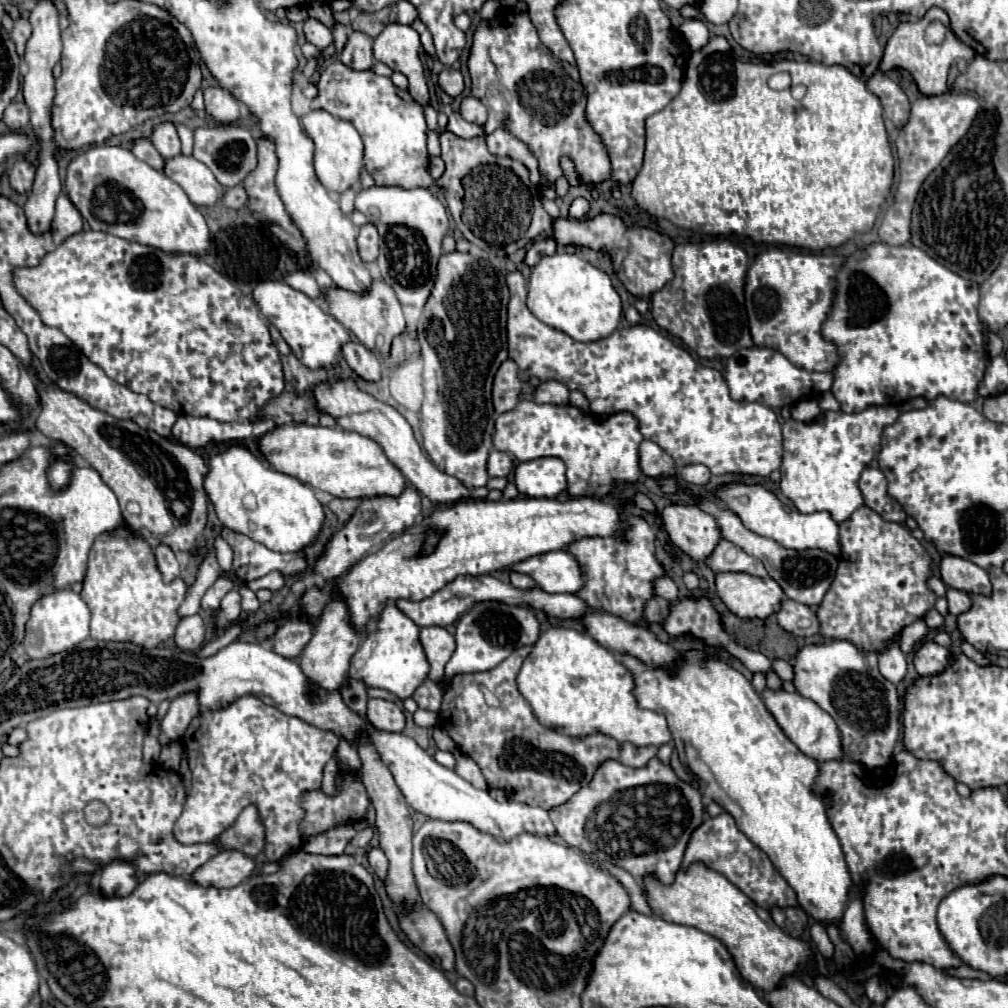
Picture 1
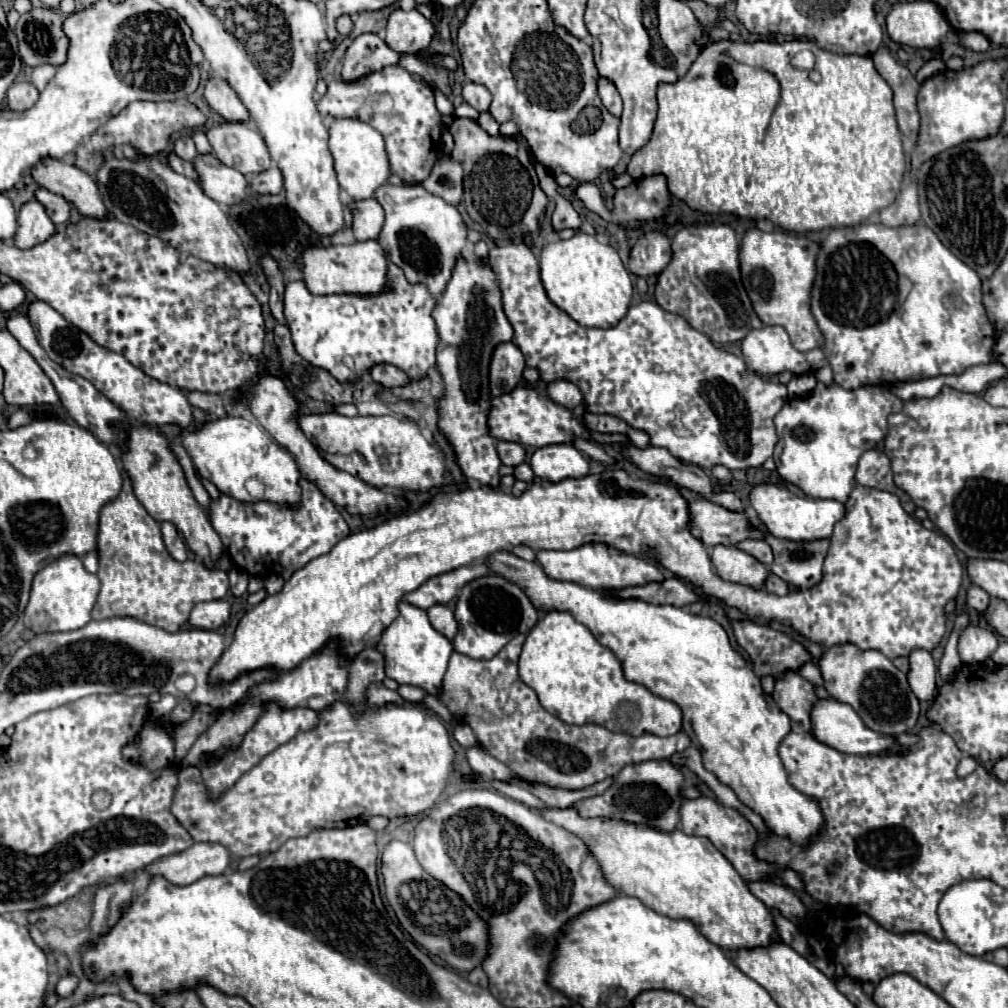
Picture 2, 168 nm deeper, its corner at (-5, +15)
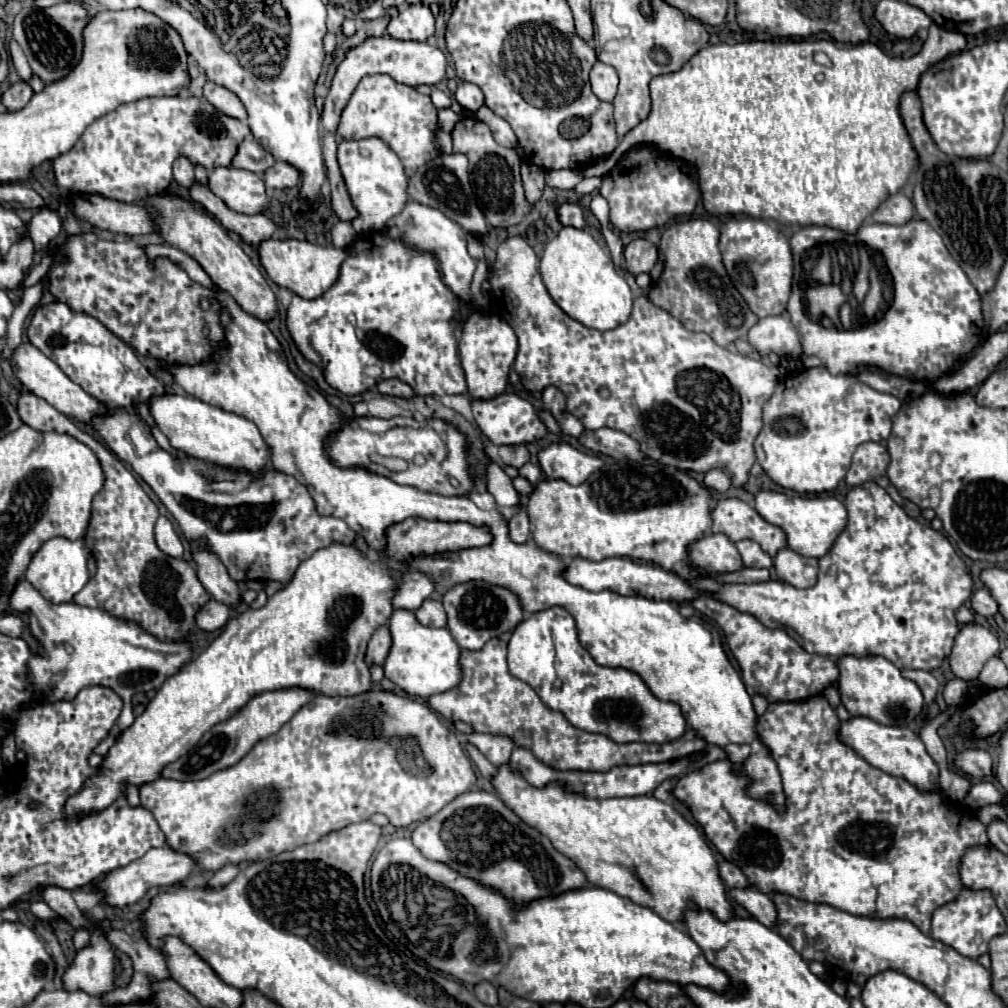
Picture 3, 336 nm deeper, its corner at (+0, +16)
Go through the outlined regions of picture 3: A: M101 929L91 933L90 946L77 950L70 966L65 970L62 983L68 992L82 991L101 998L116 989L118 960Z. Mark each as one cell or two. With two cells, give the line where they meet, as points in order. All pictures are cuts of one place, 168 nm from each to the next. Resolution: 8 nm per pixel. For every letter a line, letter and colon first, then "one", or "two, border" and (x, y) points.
A: one

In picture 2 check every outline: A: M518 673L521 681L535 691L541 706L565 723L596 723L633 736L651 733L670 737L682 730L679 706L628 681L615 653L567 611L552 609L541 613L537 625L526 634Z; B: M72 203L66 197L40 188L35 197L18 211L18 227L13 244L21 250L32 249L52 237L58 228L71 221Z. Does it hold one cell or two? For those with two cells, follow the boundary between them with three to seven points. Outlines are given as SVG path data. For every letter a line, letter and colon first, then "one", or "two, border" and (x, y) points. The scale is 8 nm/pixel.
A: one
B: two, border (33, 198), (40, 202), (57, 228)

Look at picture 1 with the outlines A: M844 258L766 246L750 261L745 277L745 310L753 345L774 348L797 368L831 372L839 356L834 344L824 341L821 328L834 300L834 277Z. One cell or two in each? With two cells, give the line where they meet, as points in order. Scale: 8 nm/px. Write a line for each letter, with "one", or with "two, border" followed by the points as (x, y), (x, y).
A: one

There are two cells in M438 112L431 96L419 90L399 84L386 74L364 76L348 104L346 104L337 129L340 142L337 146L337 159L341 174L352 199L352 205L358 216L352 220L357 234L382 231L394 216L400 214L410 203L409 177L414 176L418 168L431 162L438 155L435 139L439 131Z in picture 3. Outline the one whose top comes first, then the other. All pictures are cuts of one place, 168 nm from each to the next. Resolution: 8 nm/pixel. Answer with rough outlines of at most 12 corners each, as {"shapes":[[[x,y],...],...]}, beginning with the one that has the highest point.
{"shapes":[[[364,76],[338,139],[378,138],[408,177],[438,155],[431,96]],[[378,138],[343,140],[341,174],[357,234],[410,203],[402,161]]]}

